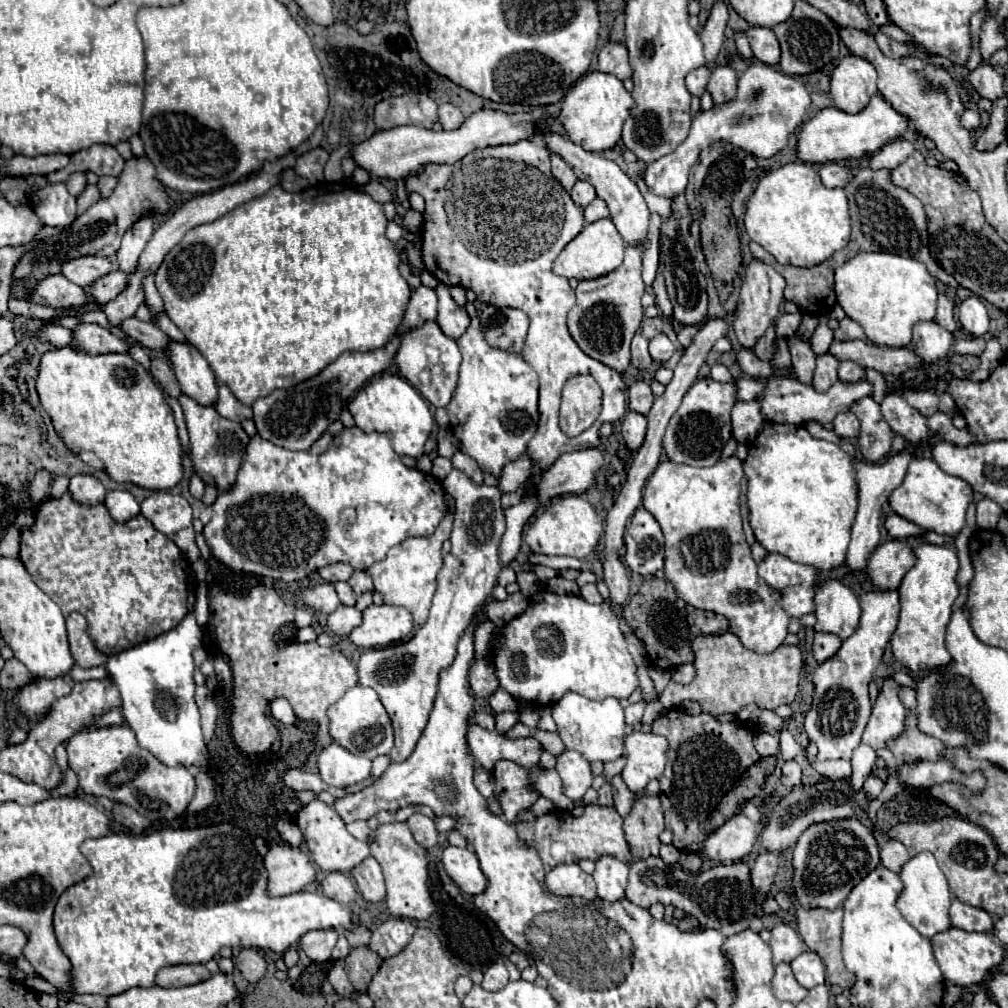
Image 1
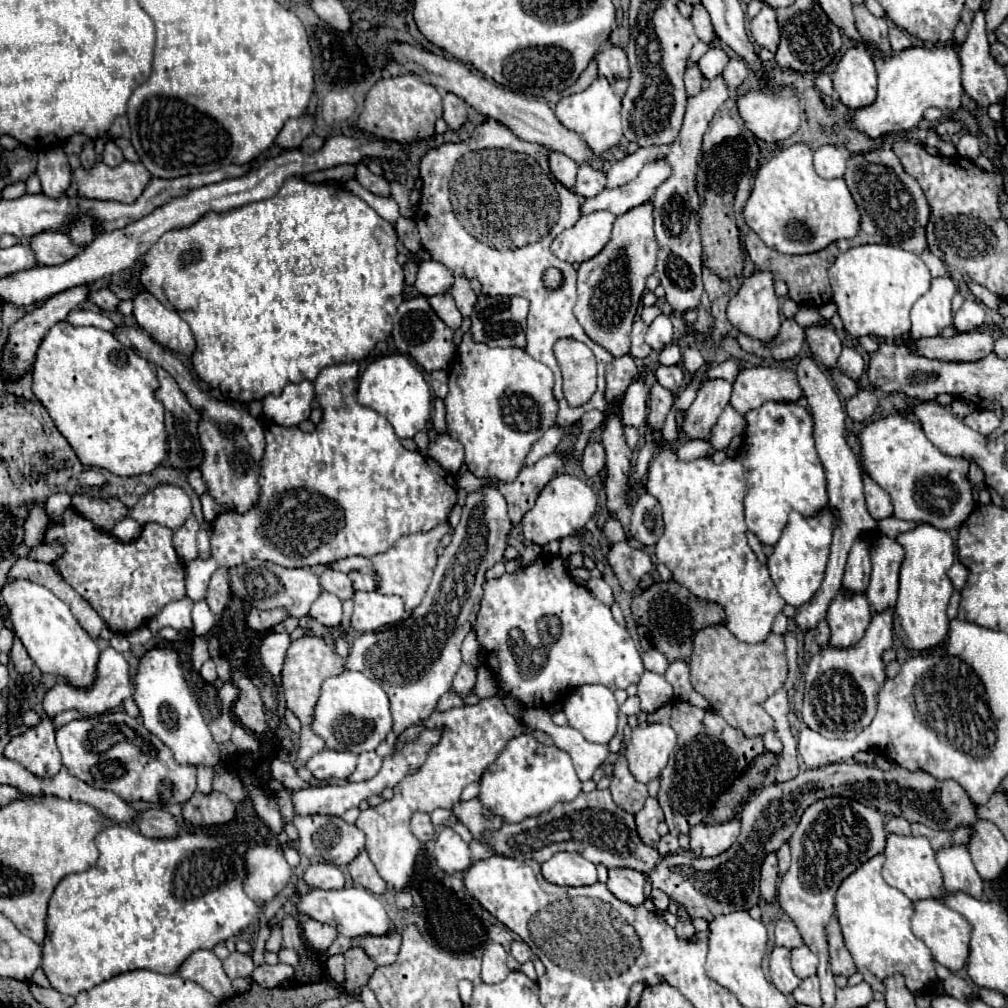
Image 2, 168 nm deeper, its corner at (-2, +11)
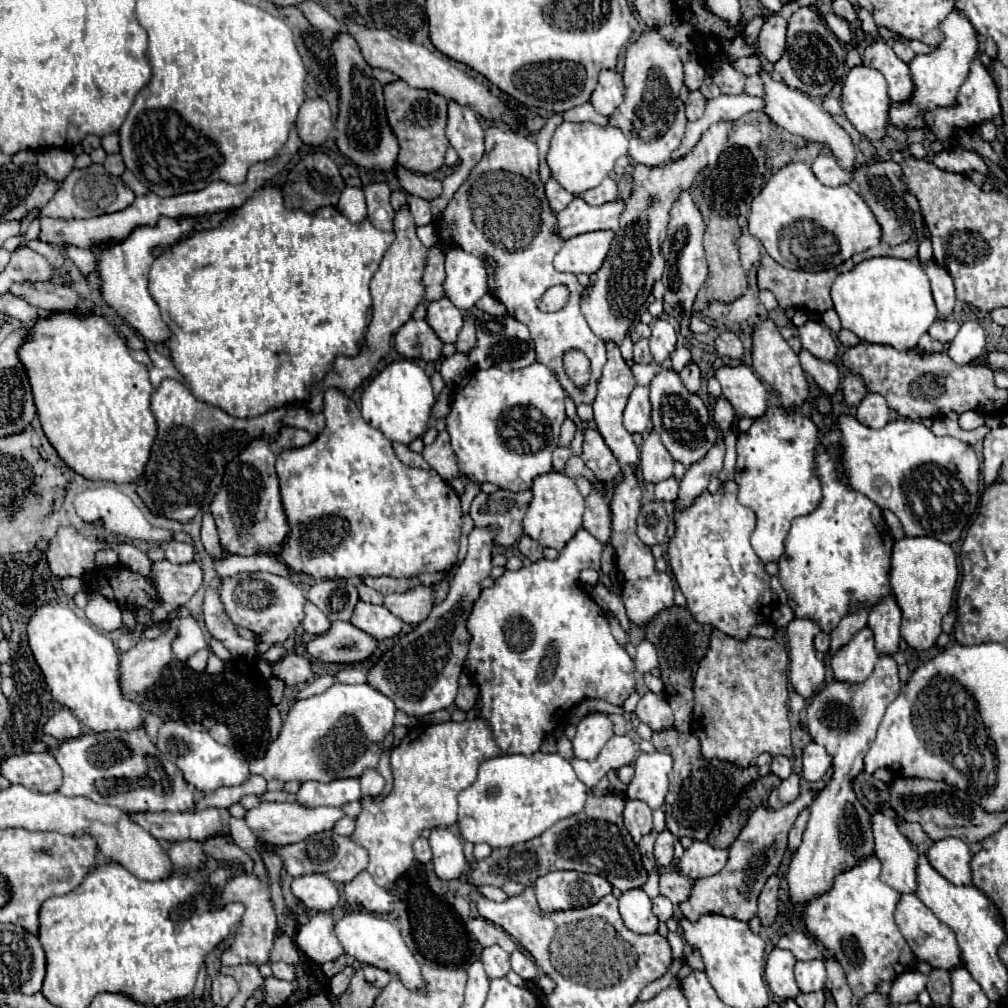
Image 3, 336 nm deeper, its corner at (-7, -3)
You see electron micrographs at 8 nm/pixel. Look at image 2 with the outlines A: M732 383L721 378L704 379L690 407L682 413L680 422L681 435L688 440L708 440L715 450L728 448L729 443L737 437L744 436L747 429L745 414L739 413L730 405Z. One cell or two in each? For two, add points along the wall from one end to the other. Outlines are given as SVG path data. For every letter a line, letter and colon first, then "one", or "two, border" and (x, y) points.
A: two, border (729, 405), (718, 416), (711, 429), (711, 435), (707, 439)

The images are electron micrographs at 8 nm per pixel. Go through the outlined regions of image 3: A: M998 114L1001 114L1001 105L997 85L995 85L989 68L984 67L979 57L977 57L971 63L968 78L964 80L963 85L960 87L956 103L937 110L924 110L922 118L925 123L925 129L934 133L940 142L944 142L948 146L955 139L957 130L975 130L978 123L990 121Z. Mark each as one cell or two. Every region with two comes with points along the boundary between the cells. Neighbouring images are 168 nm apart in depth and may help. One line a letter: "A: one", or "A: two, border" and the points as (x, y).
A: one

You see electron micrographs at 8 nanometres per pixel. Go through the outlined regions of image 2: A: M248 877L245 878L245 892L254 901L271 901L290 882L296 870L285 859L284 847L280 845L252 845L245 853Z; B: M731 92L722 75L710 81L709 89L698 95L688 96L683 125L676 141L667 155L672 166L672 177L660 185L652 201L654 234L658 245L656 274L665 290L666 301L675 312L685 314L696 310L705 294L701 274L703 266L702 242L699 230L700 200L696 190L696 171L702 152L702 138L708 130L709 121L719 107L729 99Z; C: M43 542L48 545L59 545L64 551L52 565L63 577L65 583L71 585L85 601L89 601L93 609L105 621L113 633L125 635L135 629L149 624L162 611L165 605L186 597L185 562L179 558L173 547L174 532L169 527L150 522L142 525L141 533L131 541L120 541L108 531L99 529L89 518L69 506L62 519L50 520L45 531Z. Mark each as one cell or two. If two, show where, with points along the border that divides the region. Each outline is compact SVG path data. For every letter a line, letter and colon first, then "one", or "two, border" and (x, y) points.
A: one
B: one
C: one

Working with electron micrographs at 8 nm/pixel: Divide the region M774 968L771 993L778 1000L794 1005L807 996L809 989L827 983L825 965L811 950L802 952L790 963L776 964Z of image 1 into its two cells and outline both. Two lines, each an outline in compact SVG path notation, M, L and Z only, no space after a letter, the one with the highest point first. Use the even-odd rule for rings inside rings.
M811 950L796 956L790 965L795 980L806 990L827 983L825 965L817 953Z
M790 963L774 965L775 974L771 980L771 993L778 1000L791 1002L796 1005L807 996L808 990L803 988L793 974Z

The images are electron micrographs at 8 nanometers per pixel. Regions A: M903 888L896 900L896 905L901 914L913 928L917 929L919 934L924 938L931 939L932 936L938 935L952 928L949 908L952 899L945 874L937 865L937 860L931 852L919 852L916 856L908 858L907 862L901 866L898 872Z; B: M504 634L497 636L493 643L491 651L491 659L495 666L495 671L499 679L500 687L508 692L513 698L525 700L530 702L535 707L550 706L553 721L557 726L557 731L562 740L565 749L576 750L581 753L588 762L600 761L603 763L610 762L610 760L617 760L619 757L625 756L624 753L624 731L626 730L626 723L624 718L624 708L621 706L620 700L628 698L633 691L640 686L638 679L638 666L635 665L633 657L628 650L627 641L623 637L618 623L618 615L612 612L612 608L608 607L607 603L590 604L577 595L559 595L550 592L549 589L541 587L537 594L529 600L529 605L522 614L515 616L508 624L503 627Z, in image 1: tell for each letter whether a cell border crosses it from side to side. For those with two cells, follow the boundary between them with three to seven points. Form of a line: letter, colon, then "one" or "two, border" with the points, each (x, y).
A: one
B: two, border (619, 700), (613, 696), (600, 700), (590, 699), (574, 691), (567, 691), (551, 707)

